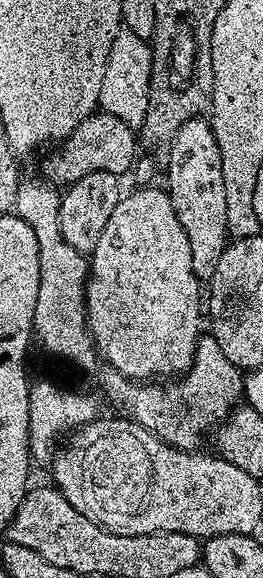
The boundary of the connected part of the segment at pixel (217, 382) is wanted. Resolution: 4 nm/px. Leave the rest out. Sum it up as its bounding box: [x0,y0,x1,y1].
[101,333,244,451]

